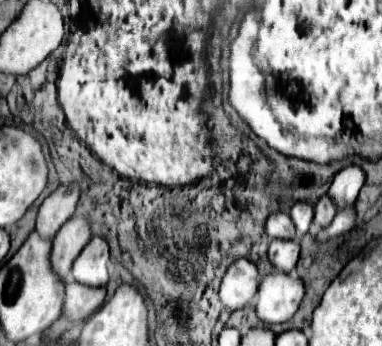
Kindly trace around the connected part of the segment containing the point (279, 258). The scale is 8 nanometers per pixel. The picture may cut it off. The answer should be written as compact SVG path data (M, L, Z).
M272 240L268 248L268 260L274 270L290 274L296 268L300 244L296 240Z

